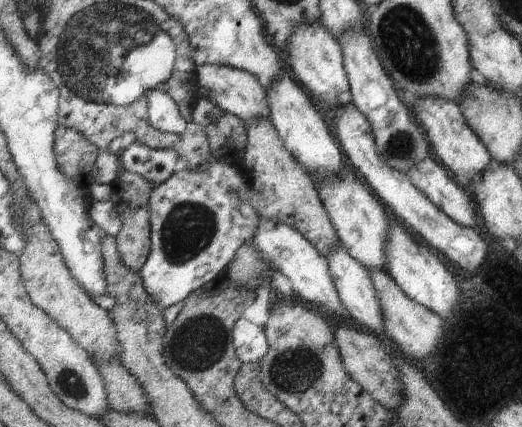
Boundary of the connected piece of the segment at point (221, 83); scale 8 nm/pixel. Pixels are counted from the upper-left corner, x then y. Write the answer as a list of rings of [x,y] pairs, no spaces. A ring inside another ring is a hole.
[[[218,64],[196,65],[196,77],[199,85],[207,89],[207,98],[222,111],[236,115],[242,121],[269,117],[269,105],[262,84],[246,70]]]

